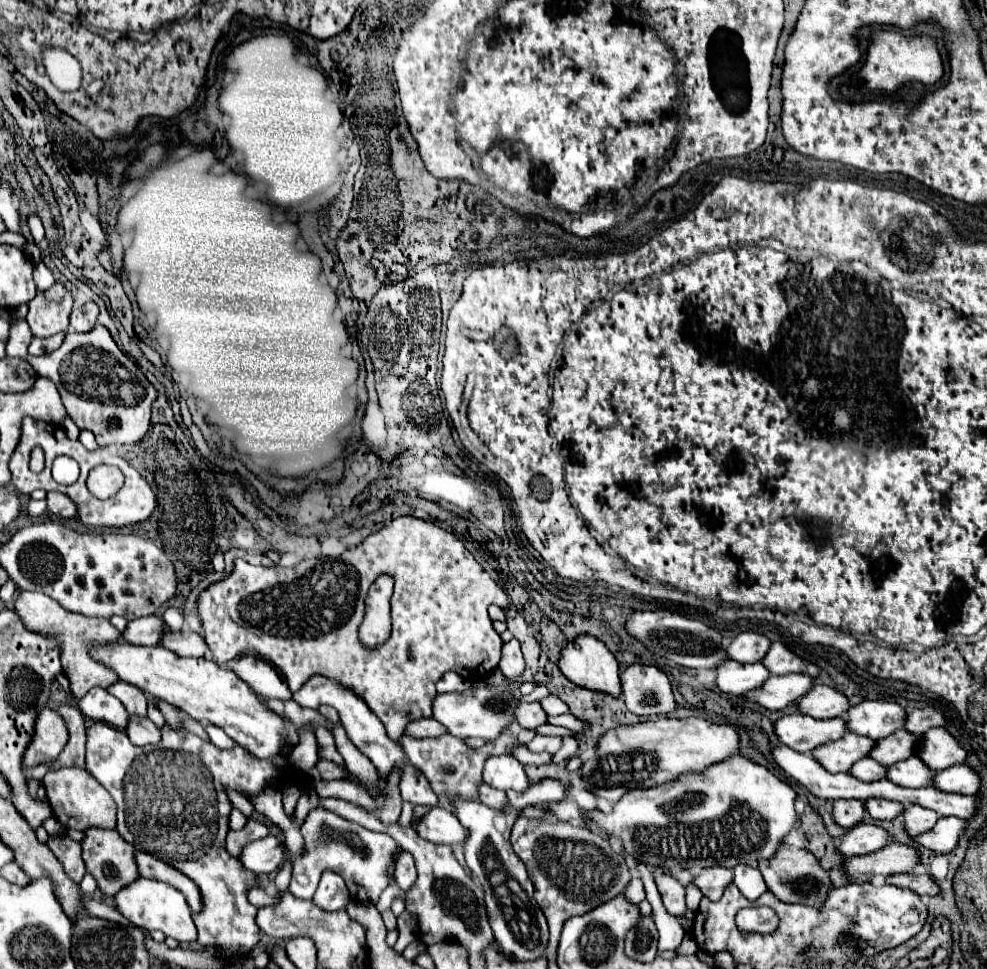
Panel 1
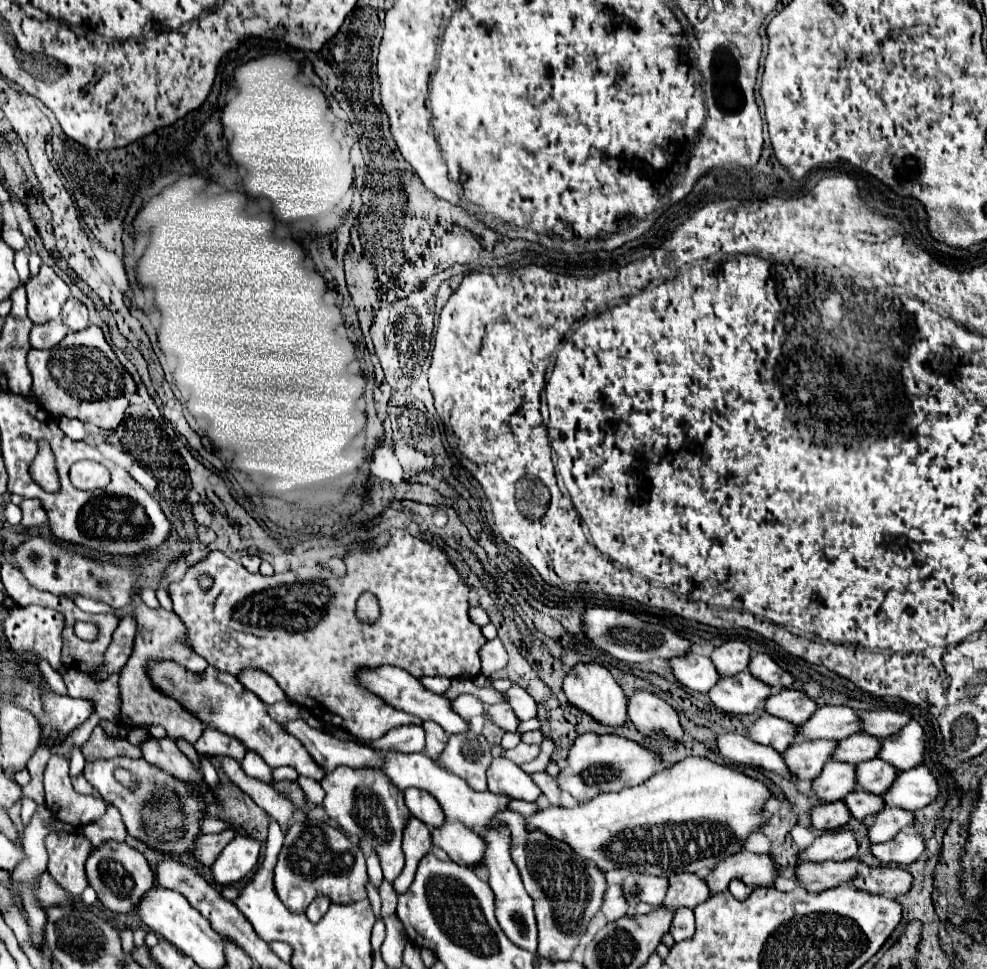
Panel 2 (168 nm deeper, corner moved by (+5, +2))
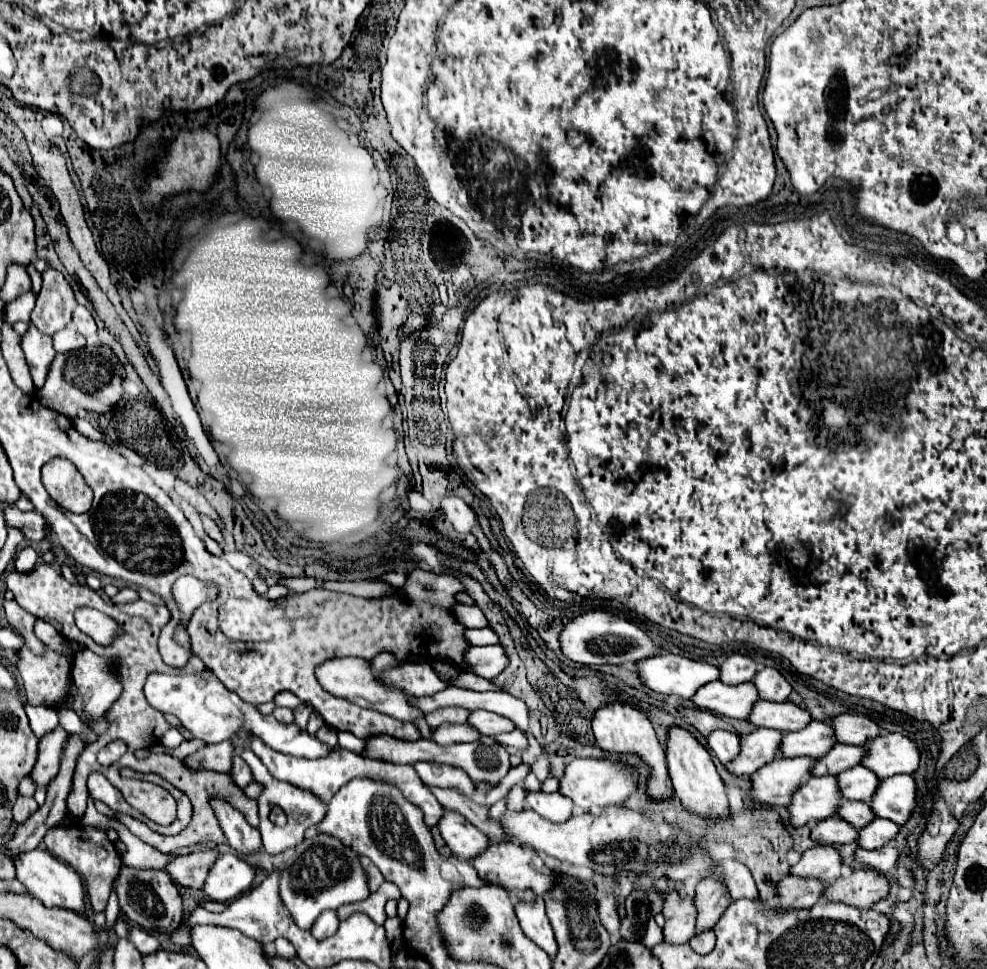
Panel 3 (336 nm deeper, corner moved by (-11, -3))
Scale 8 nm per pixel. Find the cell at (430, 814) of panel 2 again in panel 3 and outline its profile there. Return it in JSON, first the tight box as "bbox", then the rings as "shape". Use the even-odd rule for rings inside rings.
{"bbox":[438,809,490,859],"shape":[[[444,809],[444,817],[438,821],[438,829],[452,853],[462,859],[478,855],[490,843],[484,833],[480,833],[470,821],[464,821],[464,817],[452,809]]]}

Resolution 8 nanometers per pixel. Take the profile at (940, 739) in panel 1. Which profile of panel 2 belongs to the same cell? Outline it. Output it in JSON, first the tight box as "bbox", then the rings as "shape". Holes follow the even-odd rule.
{"bbox":[878,720,924,770],"shape":[[[910,720],[896,734],[880,740],[878,758],[896,770],[908,770],[922,762],[924,754],[924,730],[918,722]]]}

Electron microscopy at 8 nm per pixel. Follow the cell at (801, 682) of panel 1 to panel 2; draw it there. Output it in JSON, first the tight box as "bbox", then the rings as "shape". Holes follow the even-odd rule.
{"bbox":[708,670,770,714],"shape":[[[748,670],[718,680],[718,684],[708,692],[710,702],[726,714],[752,714],[768,696],[770,688],[754,680]]]}

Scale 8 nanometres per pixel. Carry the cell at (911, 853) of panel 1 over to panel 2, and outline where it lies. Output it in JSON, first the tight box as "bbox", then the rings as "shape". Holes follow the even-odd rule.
{"bbox":[796,860,858,892],"shape":[[[858,860],[848,862],[798,862],[796,864],[796,882],[808,892],[822,892],[840,884],[846,884],[856,876]]]}

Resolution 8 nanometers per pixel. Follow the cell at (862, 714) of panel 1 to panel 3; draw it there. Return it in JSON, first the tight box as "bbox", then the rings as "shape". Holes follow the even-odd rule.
{"bbox":[780,721,836,759],"shape":[[[810,721],[806,729],[784,733],[780,743],[782,757],[814,757],[820,759],[836,743],[836,731],[828,721]]]}

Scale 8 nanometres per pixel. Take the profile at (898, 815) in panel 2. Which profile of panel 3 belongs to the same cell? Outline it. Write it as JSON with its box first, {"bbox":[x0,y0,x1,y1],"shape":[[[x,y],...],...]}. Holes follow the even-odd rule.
{"bbox":[858,817,900,849],"shape":[[[876,817],[870,825],[860,829],[858,845],[862,849],[880,849],[888,845],[892,839],[896,839],[898,833],[900,833],[900,825],[896,825],[894,821],[884,821],[882,817]]]}

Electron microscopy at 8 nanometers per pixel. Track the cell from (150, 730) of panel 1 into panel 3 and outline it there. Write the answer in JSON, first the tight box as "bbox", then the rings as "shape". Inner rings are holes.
{"bbox":[212,797,262,853],"shape":[[[212,797],[212,809],[216,813],[216,819],[220,821],[220,827],[228,843],[238,853],[254,853],[262,847],[260,831],[256,827],[248,827],[244,815],[238,809],[232,809],[228,801],[220,801],[220,797]]]}

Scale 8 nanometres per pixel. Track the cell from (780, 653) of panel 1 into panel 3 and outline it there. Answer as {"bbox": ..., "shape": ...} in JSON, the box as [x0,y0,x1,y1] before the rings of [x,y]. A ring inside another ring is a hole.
{"bbox":[752,665,792,701],"shape":[[[770,665],[762,667],[752,681],[758,687],[760,699],[766,699],[766,701],[786,701],[788,695],[792,693],[792,685],[782,677],[778,669]]]}

